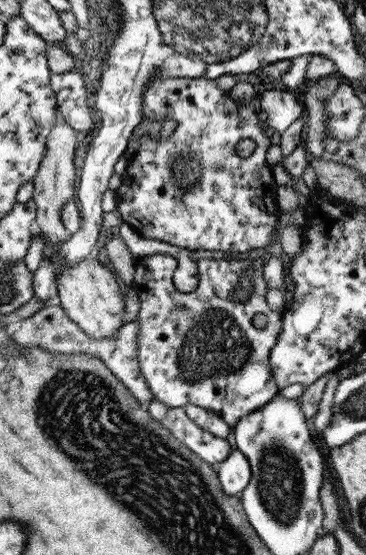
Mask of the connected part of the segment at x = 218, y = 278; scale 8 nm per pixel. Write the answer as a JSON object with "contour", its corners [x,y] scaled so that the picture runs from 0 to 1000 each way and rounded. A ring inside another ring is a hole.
{"contour":[[[423,458],[421,461],[402,461],[377,470],[377,485],[372,486],[369,503],[363,514],[380,526],[383,533],[383,562],[372,571],[372,582],[383,589],[380,613],[377,613],[377,650],[383,652],[383,665],[388,676],[396,679],[402,695],[418,708],[418,719],[437,723],[459,733],[508,733],[511,730],[541,732],[563,739],[582,741],[590,748],[598,748],[631,771],[637,771],[669,748],[686,746],[708,733],[727,730],[754,710],[762,708],[762,697],[751,688],[740,654],[738,634],[757,616],[757,607],[770,591],[770,569],[757,562],[738,559],[732,546],[727,544],[730,510],[719,501],[719,468],[705,463],[702,468],[678,468],[669,461],[648,461],[645,467],[612,468],[596,463],[590,468],[579,467],[541,467],[536,472],[541,483],[544,508],[538,517],[525,526],[495,526],[475,514],[473,492],[484,483],[484,468],[456,458]],[[661,501],[678,501],[691,506],[691,526],[678,537],[678,542],[667,546],[637,542],[642,532],[642,521]],[[705,566],[724,568],[730,573],[727,587],[719,593],[699,593],[691,584],[694,571]]]}

